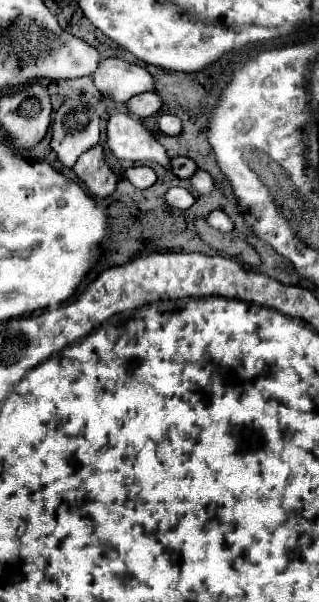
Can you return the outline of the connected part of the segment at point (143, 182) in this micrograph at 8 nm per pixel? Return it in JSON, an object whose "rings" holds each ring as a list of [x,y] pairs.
{"rings":[[[136,165],[126,169],[126,179],[136,187],[136,189],[148,189],[156,183],[156,173],[146,167],[146,165]]]}

